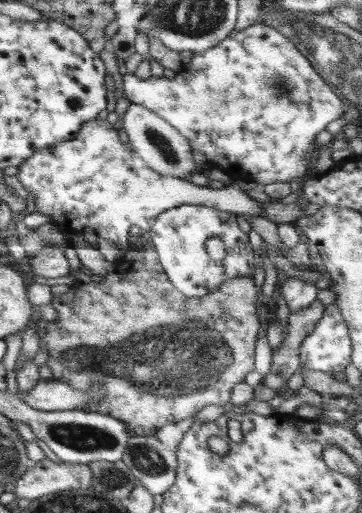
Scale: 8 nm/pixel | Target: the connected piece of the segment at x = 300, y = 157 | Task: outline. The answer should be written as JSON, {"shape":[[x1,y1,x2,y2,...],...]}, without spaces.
{"shape":[[259,20,209,51,194,52,174,78,152,76,143,80,129,73,122,78,123,92,130,102,145,106,174,126,187,138,192,149,207,157,210,166,235,172,261,185,305,181,305,174,313,167,311,156,321,150,315,145,317,134,344,114,339,96,323,82,324,78,315,72,290,37]]}

